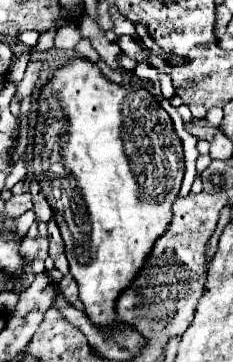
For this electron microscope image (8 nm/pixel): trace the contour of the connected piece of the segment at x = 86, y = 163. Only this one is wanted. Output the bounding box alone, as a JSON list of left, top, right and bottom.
[30,59,184,331]

